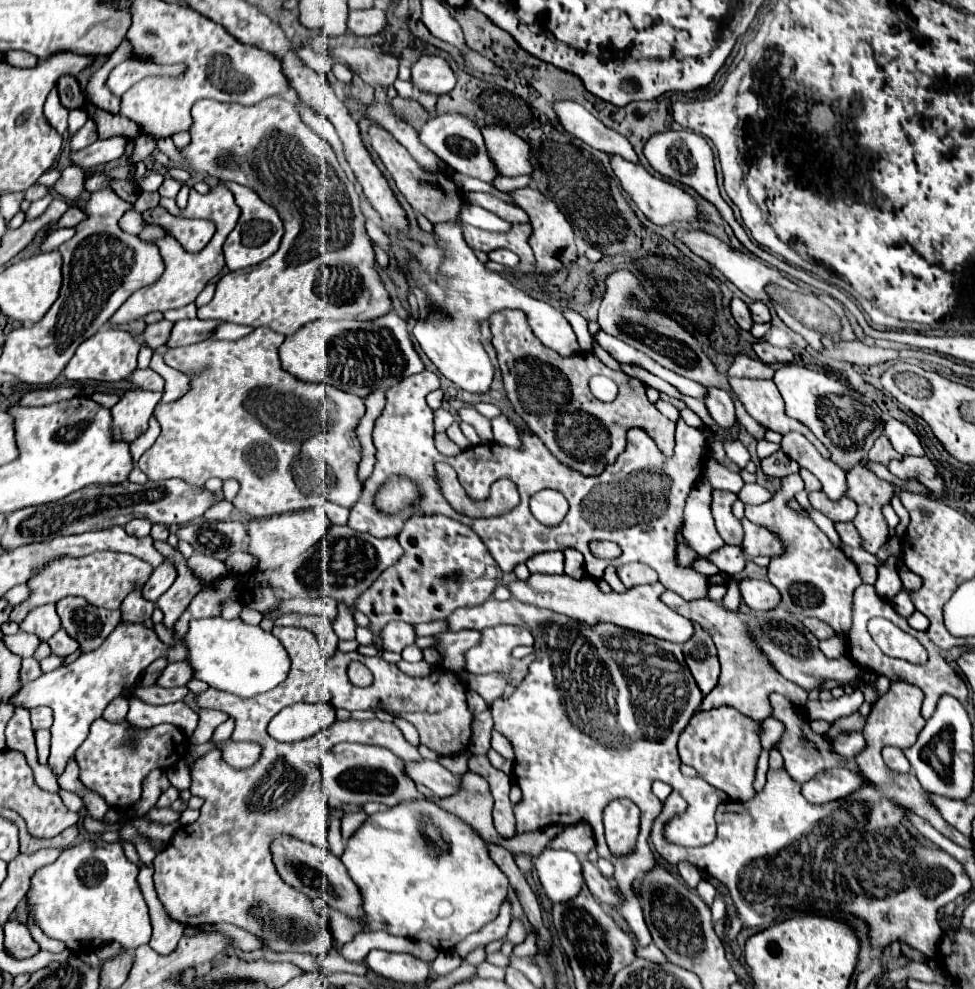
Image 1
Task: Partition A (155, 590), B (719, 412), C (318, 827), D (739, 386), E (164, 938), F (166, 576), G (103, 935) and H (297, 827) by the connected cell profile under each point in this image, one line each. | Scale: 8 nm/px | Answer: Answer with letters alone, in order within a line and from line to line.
A F
B
C H
D
E
G

